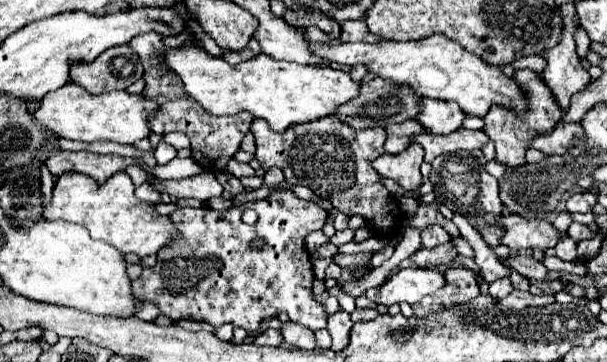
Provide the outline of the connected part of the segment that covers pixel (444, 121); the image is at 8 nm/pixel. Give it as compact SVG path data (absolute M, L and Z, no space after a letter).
M423 99L423 111L417 119L431 133L451 133L463 127L465 113L453 101L445 103L439 99Z

